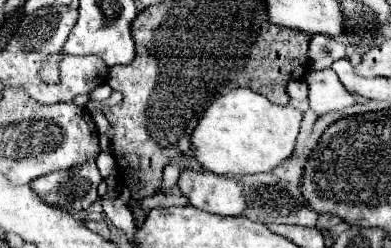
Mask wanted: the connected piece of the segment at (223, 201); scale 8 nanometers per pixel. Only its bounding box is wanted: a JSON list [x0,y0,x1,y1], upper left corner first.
[177,169,245,215]

